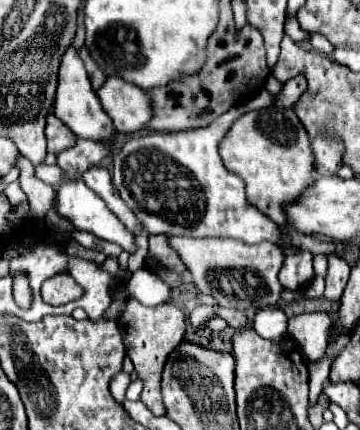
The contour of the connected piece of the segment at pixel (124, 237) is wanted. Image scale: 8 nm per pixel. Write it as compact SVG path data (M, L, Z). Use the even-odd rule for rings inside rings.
M66 183L56 191L56 205L54 211L68 219L78 231L88 231L94 233L96 237L116 243L120 245L126 253L134 255L136 253L136 243L134 243L134 235L130 235L130 231L126 231L126 227L122 227L122 223L118 223L118 217L112 215L112 211L106 209L106 205L102 203L102 199L98 199L98 195L94 195L94 191L90 191L84 183Z

